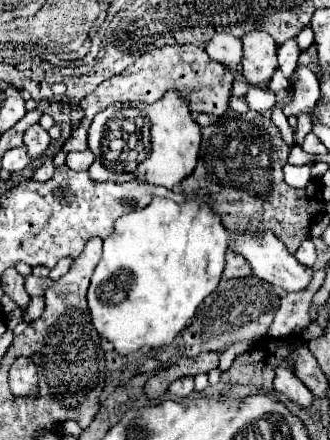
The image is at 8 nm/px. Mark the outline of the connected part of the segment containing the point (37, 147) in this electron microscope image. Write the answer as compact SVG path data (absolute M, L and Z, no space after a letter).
M37 123L33 127L29 127L29 131L25 133L25 139L23 139L25 147L27 147L27 153L35 159L35 157L41 157L45 153L45 149L49 147L51 143L51 137L49 133Z

